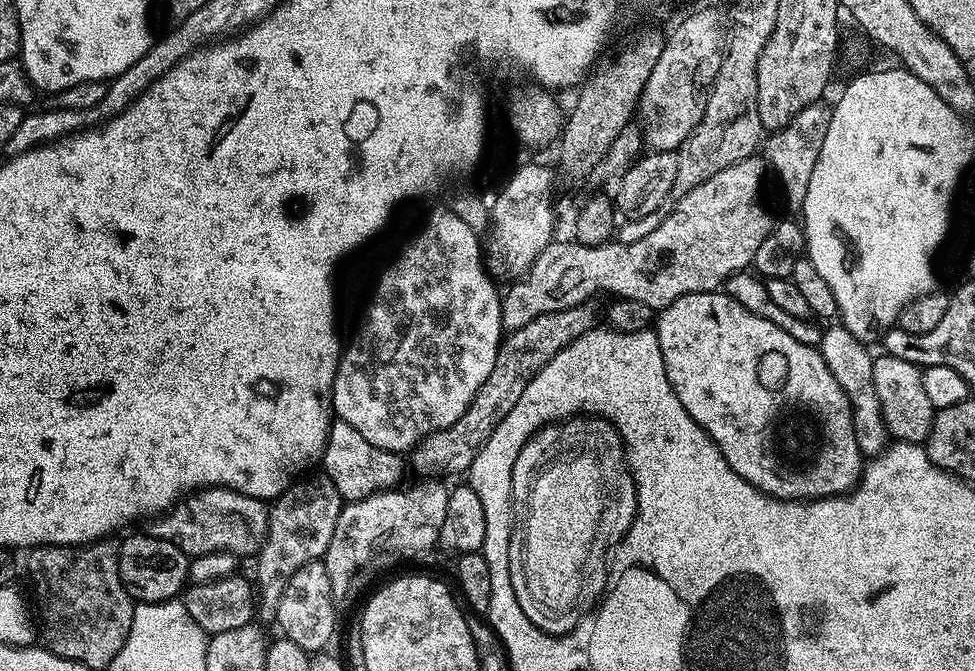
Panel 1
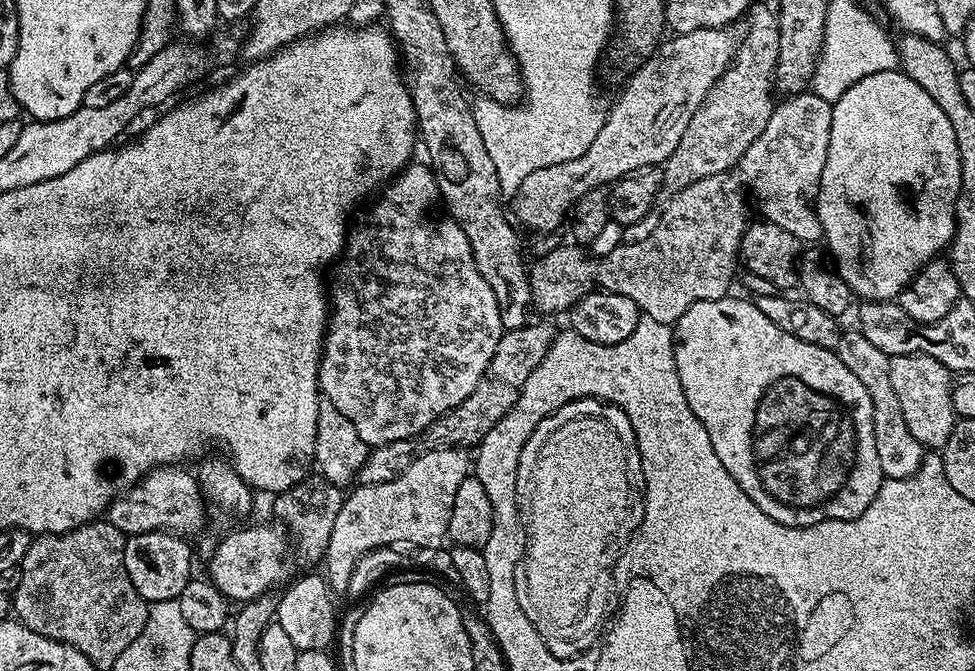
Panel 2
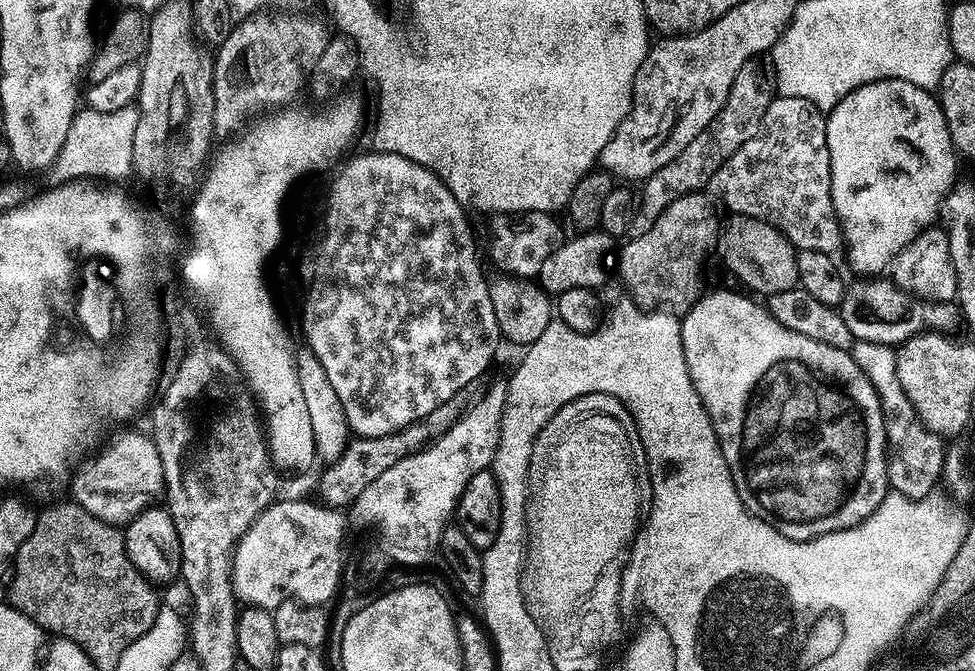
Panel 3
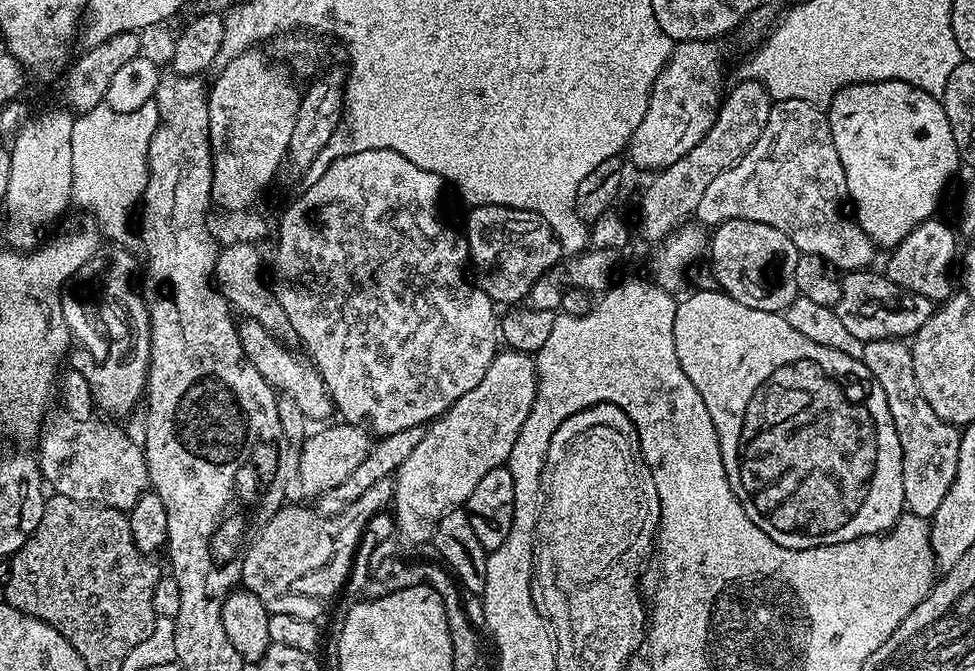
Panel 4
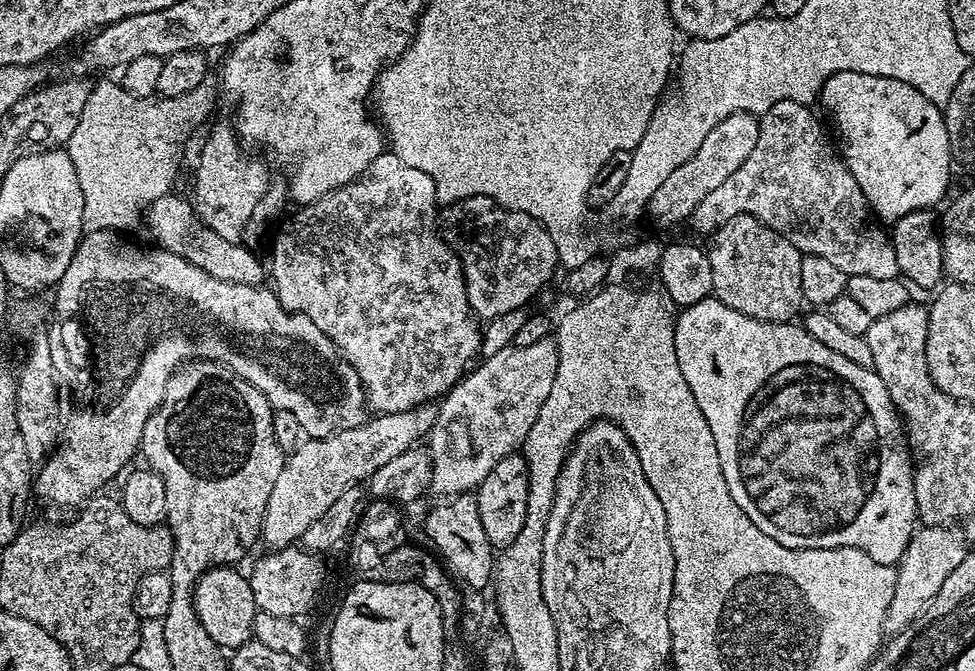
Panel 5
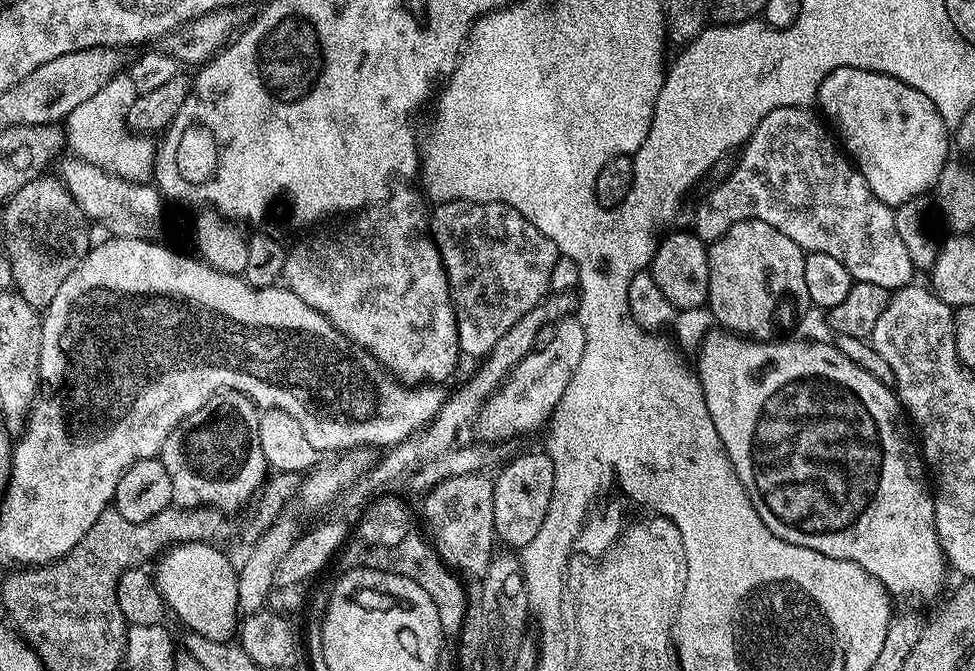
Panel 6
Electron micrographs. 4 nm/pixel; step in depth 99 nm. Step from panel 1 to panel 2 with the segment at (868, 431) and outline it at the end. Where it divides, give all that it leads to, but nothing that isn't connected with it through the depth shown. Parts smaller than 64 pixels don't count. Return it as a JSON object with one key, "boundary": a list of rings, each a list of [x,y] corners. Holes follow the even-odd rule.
{"boundary":[[[858,330],[845,331],[834,351],[838,358],[842,358],[842,363],[856,375],[858,382],[862,382],[862,386],[866,386],[866,390],[870,394],[870,402],[874,406],[874,446],[878,450],[878,466],[882,466],[882,474],[890,480],[915,476],[916,471],[924,463],[926,449],[923,444],[918,442],[918,438],[914,438],[914,434],[910,434],[910,430],[906,427],[906,418],[902,418],[902,406],[894,394],[894,385],[890,383],[888,355],[882,350],[878,350],[878,346],[874,346],[874,342],[870,342],[870,338],[866,338]]]}

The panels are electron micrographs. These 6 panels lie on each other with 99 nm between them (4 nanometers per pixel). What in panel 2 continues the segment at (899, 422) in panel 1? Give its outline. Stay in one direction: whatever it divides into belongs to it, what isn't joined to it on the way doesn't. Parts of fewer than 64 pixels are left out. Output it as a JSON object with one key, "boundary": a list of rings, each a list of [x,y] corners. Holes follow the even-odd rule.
{"boundary":[[[921,352],[889,356],[890,383],[894,385],[894,394],[902,406],[902,418],[906,418],[906,427],[925,449],[940,450],[950,438],[958,419],[952,405],[953,373],[948,371],[938,358],[930,358]]]}

